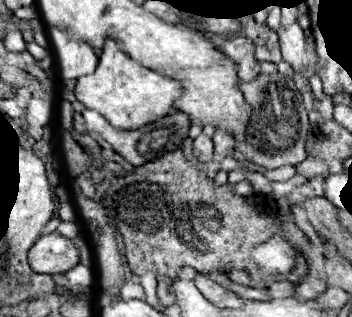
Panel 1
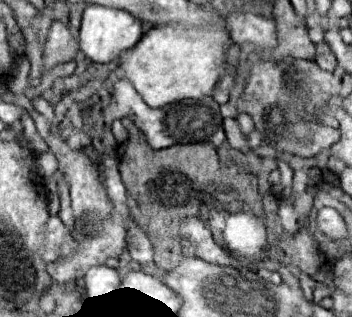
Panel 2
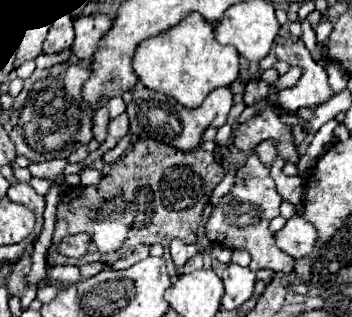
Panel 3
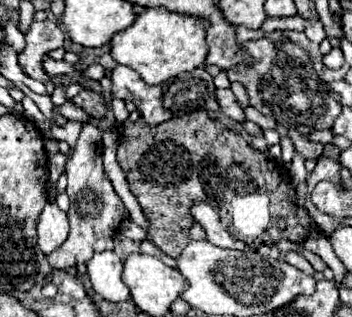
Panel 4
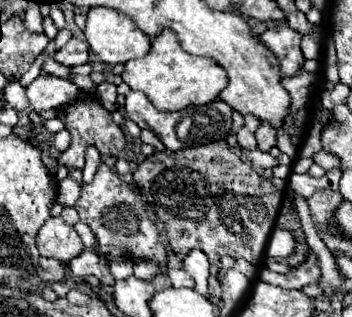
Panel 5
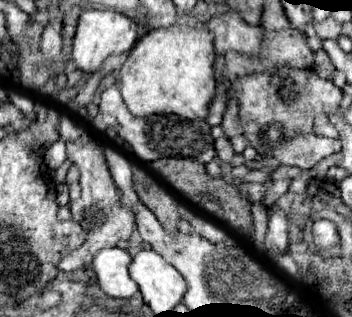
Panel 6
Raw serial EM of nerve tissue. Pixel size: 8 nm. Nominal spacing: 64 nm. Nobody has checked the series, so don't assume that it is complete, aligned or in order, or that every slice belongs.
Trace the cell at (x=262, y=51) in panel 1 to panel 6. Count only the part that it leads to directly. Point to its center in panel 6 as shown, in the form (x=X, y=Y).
(x=274, y=21)

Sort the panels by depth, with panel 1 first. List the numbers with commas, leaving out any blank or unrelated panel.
1, 5, 3, 4, 2, 6

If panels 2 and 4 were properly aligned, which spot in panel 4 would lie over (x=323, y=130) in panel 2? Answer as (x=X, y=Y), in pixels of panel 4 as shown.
(x=325, y=103)

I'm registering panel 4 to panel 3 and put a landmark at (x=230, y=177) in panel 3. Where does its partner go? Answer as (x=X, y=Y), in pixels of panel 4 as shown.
(x=110, y=155)

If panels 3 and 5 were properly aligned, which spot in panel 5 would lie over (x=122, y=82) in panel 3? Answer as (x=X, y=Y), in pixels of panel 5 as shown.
(x=240, y=95)

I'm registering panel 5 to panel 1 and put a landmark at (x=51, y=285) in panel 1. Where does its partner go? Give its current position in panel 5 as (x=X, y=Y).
(x=59, y=270)

